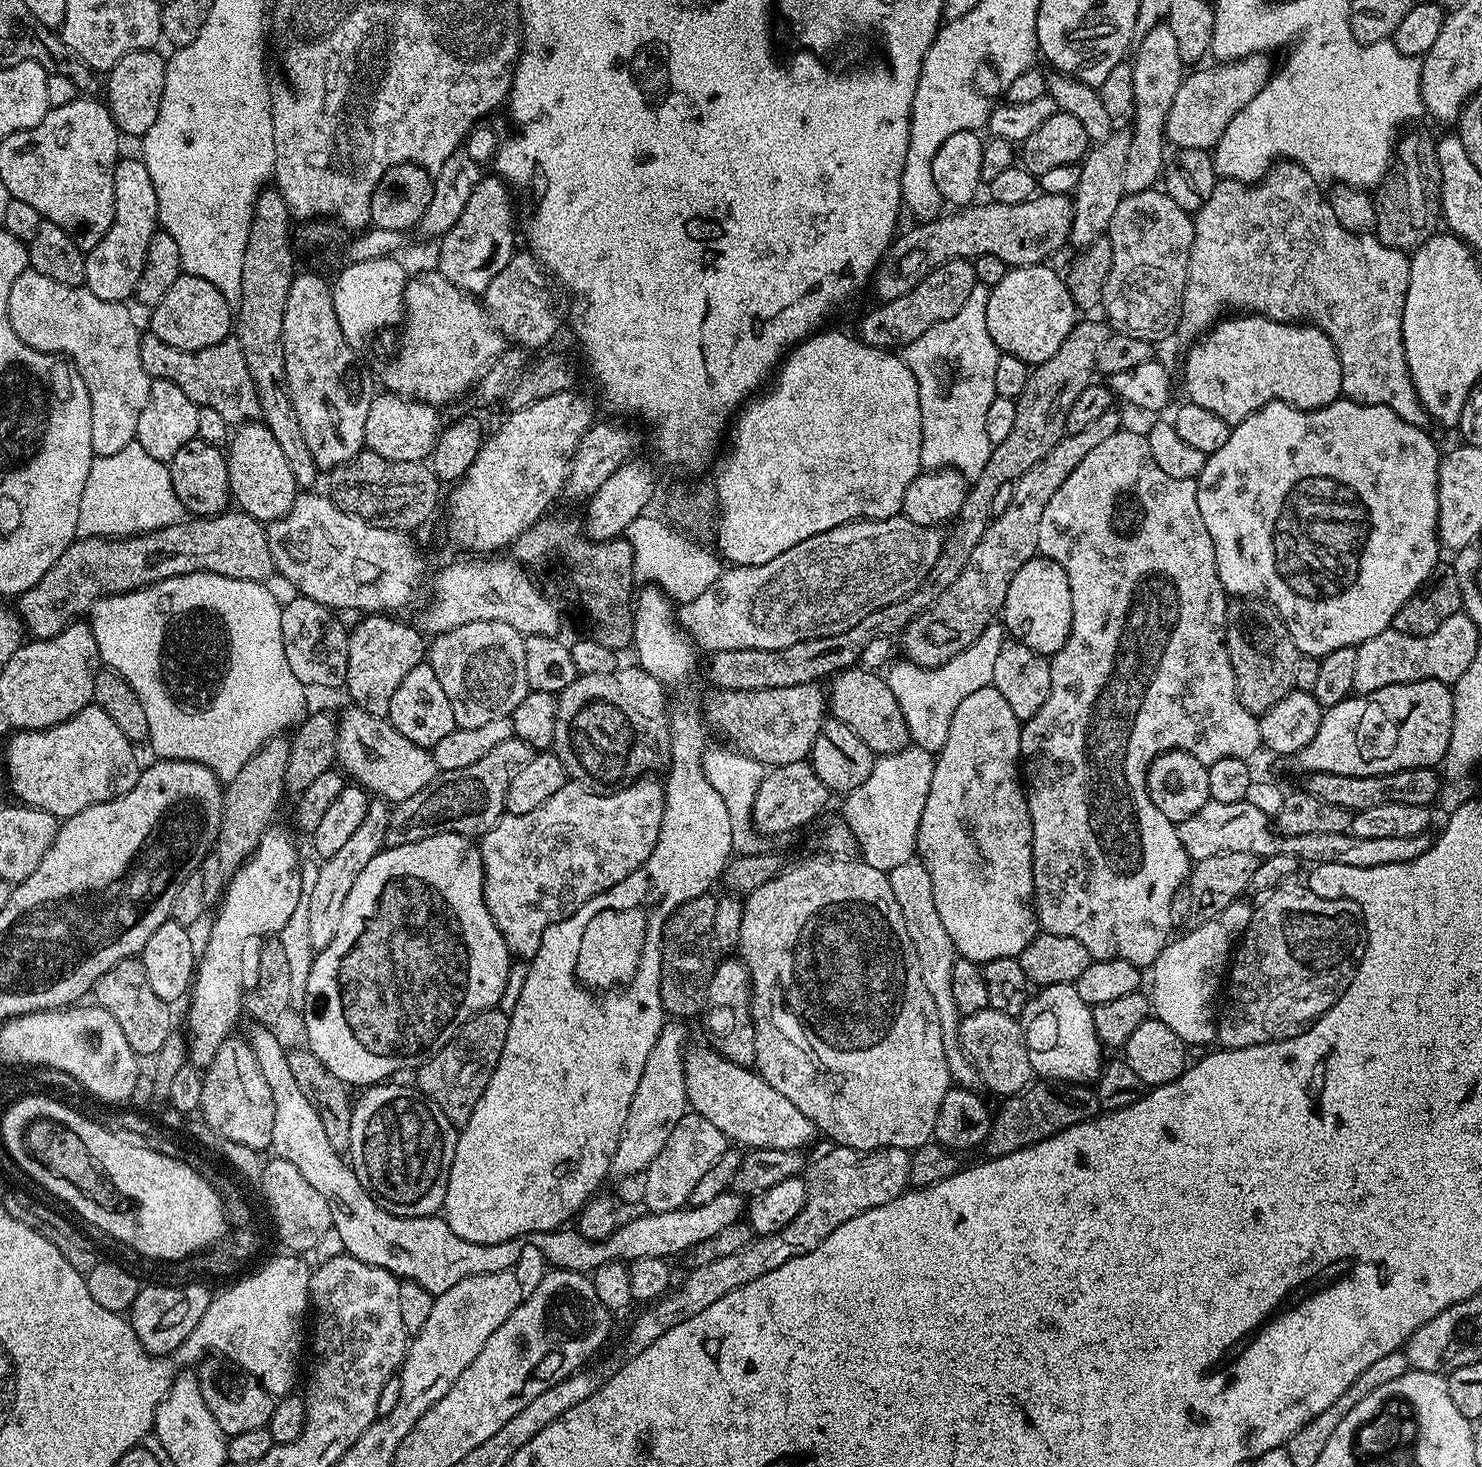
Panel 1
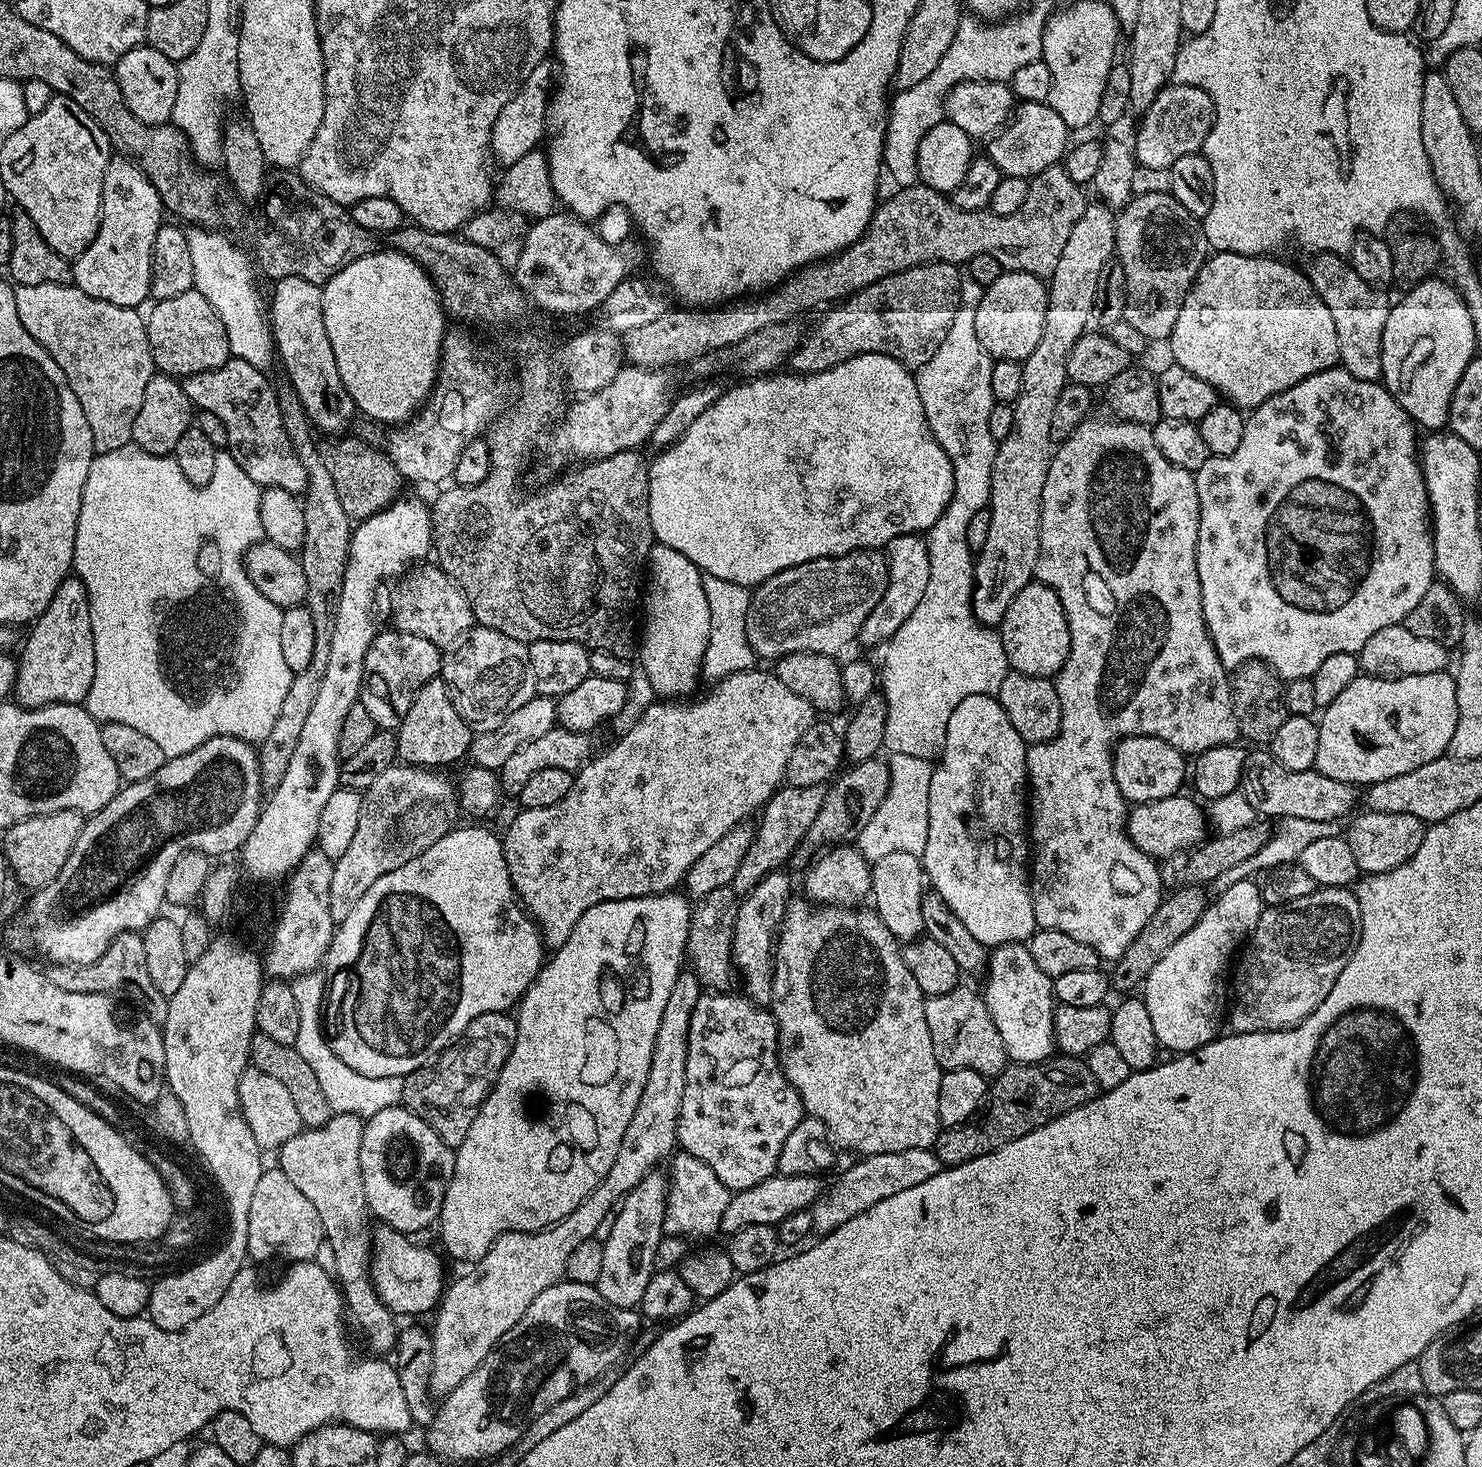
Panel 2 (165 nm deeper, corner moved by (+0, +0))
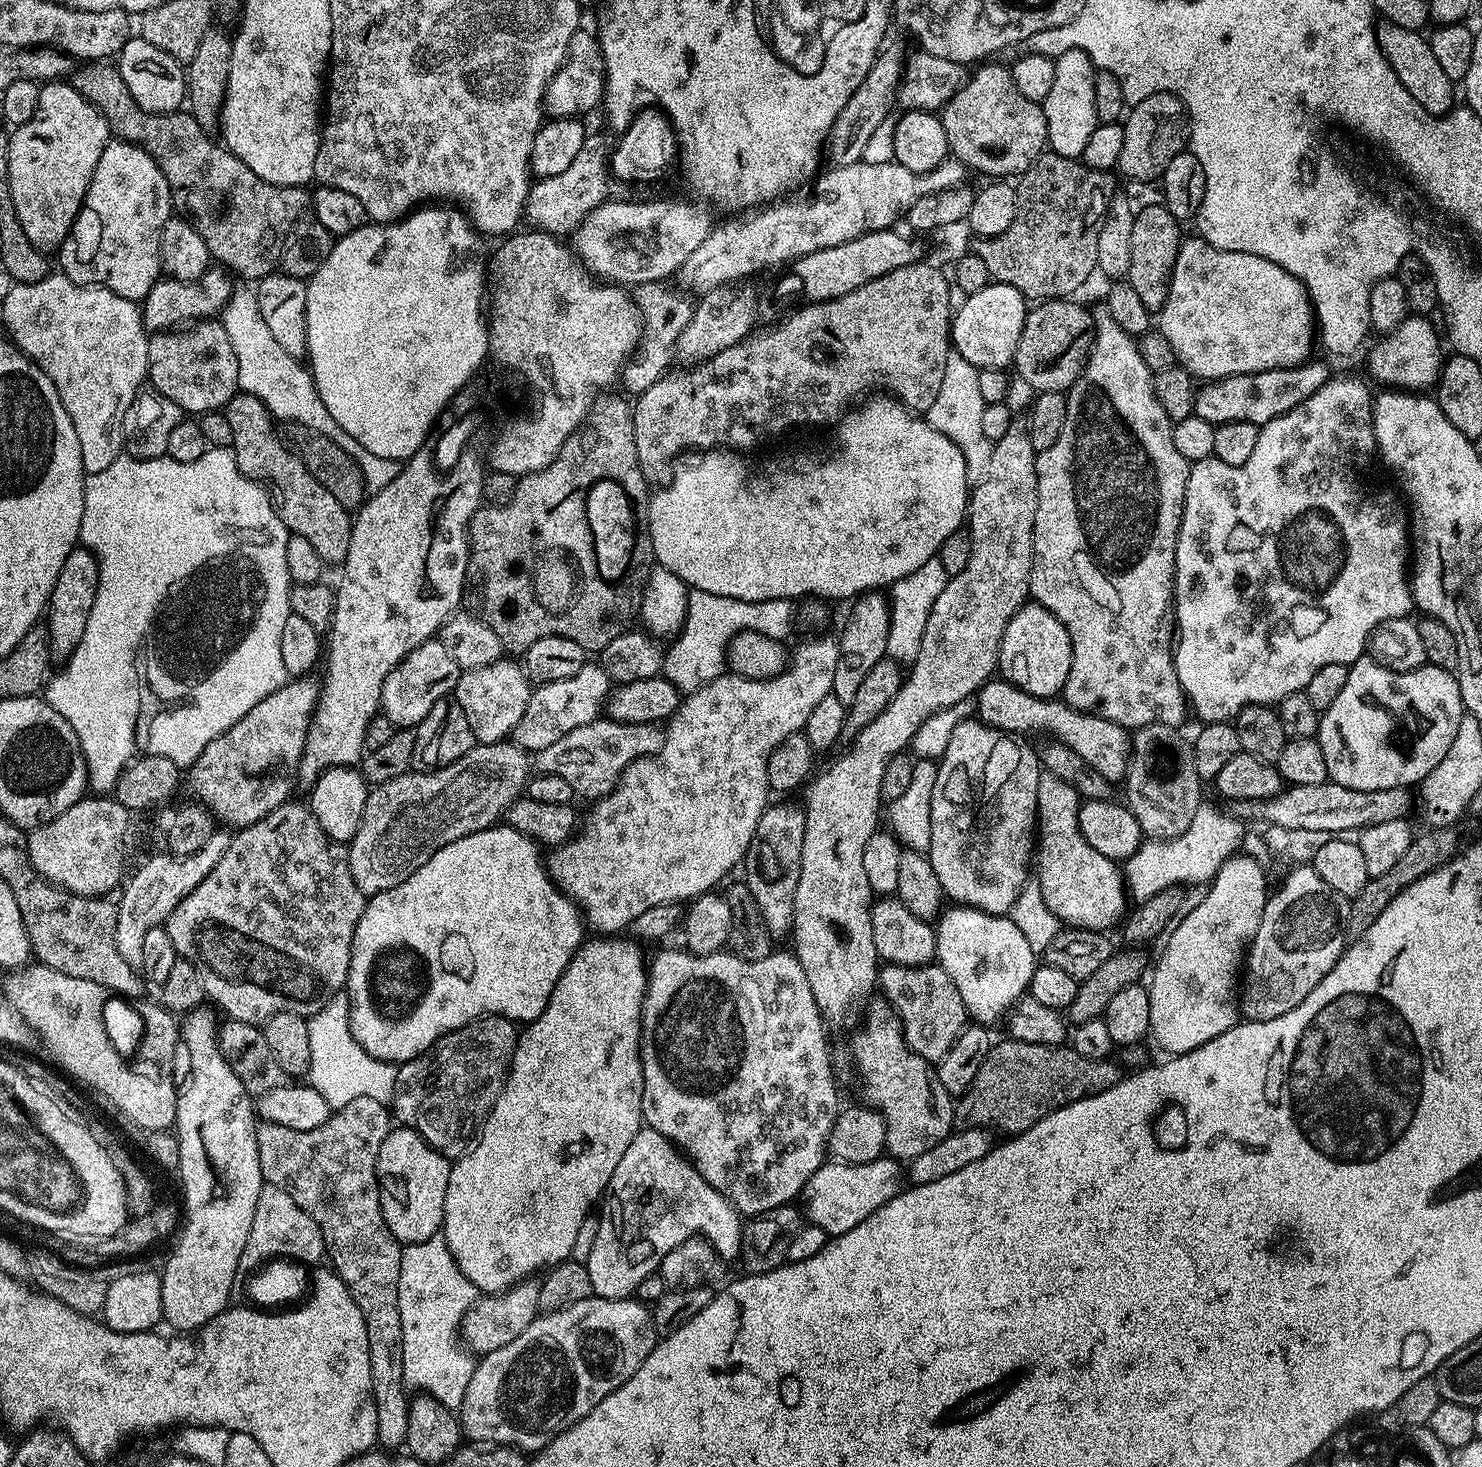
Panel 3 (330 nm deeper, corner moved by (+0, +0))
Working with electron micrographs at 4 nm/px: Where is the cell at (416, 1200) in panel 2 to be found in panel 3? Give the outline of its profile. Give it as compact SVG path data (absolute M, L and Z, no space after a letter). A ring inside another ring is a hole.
M396 1126L386 1134L386 1142L382 1142L382 1150L378 1150L376 1181L380 1187L382 1218L386 1218L386 1226L390 1226L390 1234L394 1234L394 1238L399 1240L401 1245L425 1242L443 1229L446 1186L451 1169L449 1157L442 1155L441 1152L435 1152L414 1129Z

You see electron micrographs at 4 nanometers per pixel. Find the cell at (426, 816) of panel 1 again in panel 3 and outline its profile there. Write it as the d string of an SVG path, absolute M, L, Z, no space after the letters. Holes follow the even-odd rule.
M597 718L586 726L578 726L578 730L570 730L570 734L562 734L558 742L535 753L534 768L537 773L558 774L558 778L566 778L577 797L585 796L588 802L595 802L616 789L622 773L638 758L656 755L663 741L663 727Z

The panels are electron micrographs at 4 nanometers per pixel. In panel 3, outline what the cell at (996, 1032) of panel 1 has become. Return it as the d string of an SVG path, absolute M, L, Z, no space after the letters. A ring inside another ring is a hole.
M885 963L878 972L878 988L884 991L881 992L883 999L900 1017L908 1047L927 1060L939 1062L969 1023L968 1007L962 1002L962 994L958 994L954 982L950 982L939 963L924 964L921 968Z

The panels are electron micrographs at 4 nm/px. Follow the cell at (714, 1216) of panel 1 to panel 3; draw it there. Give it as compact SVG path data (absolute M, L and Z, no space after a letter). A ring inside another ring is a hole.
M881 1158L865 1164L825 1162L806 1182L802 1212L807 1223L822 1226L829 1238L841 1236L846 1234L846 1230L854 1230L854 1226L866 1222L874 1210L886 1206L886 1202L902 1190L905 1180L901 1161L895 1158Z

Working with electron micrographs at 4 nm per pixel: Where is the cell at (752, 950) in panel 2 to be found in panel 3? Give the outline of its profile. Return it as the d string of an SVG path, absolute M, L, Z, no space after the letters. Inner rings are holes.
M769 803L762 818L758 818L748 855L742 861L743 883L748 885L750 894L754 894L762 922L774 938L787 937L792 931L794 894L798 890L798 878L802 870L802 834L806 834L806 818L799 803Z

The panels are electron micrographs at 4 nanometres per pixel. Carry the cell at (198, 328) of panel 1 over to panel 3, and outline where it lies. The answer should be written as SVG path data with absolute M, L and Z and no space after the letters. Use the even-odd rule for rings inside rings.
M209 318L203 322L197 323L195 326L189 327L187 330L176 330L171 334L152 334L148 337L148 379L147 383L151 385L155 392L162 394L166 398L170 398L170 402L174 402L174 406L180 408L184 414L203 414L205 412L215 412L223 409L232 401L236 395L240 383L238 382L238 358L234 358L234 346L230 346L230 338L226 335L226 330L219 319Z

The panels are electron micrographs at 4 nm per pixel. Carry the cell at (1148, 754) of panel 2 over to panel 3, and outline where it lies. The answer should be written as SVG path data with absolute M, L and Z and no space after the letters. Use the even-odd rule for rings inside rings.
M993 678L980 689L975 697L976 708L979 719L990 725L991 728L1000 728L1003 732L1013 734L1024 734L1020 732L1045 732L1045 737L1055 738L1058 743L1070 746L1082 762L1089 766L1094 766L1102 778L1113 782L1123 781L1124 775L1128 773L1128 753L1130 751L1130 732L1120 724L1110 722L1106 718L1098 718L1089 712L1080 712L1077 708L1071 708L1063 699L1045 698L1042 696L1031 696L1026 694L1022 689L1016 688L1013 684L1008 683L1003 678Z

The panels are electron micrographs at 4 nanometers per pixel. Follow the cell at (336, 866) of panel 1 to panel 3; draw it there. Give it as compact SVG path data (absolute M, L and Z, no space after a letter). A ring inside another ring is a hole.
M511 742L499 744L477 743L462 758L450 762L450 766L436 768L433 772L413 770L398 778L390 778L390 782L377 784L369 791L366 798L366 810L362 810L362 822L358 822L358 834L347 845L350 874L354 874L354 882L358 882L358 890L362 890L365 898L376 896L382 890L390 890L398 886L398 882L406 882L418 866L426 866L430 858L442 846L462 838L466 834L474 834L478 830L486 830L497 823L496 820L505 815L508 807L520 799L530 779L530 756L524 749Z

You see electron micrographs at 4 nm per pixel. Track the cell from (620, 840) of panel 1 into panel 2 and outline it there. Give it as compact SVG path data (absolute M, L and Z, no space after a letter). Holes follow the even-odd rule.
M771 671L760 672L732 672L726 678L715 681L705 696L685 699L683 702L656 702L652 704L624 733L620 741L613 748L604 753L593 755L588 763L575 773L570 794L562 798L562 802L554 802L554 806L541 808L526 808L517 811L517 816L508 824L508 829L502 832L504 858L508 873L512 879L512 889L516 892L516 899L526 909L529 916L540 929L540 939L545 949L555 950L566 942L570 930L574 928L578 918L590 910L590 906L598 906L602 902L611 900L625 900L631 896L650 896L653 892L667 892L673 886L683 881L693 862L700 858L706 850L718 842L727 831L733 830L736 825L743 825L747 816L764 807L776 789L781 787L786 770L786 761L790 758L790 750L806 734L806 730L817 719L818 713L806 698L798 698L794 690L789 690Z

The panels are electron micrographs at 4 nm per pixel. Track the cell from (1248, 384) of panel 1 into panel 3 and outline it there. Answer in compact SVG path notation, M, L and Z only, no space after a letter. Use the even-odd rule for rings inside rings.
M1193 234L1192 237L1185 239L1178 250L1178 258L1174 262L1172 271L1172 282L1168 297L1164 307L1158 312L1158 331L1164 335L1166 342L1174 346L1177 361L1182 362L1185 371L1192 374L1193 377L1201 381L1221 380L1223 376L1237 376L1238 374L1250 374L1251 372L1265 372L1275 368L1293 368L1299 364L1305 363L1313 355L1312 340L1314 344L1314 313L1312 310L1312 301L1308 299L1308 290L1304 283L1295 280L1288 272L1284 272L1280 266L1262 258L1258 254L1246 254L1245 252L1223 252L1210 242L1206 242L1199 235Z

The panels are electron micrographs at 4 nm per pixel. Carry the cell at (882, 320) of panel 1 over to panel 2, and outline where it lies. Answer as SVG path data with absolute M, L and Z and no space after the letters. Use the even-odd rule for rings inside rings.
M920 264L917 268L907 268L905 272L895 272L886 278L882 278L878 282L874 282L870 286L866 286L862 290L852 293L851 296L839 301L835 306L829 307L824 317L817 322L813 328L809 327L805 331L804 338L801 340L796 351L790 357L791 371L797 374L807 374L810 372L821 372L827 368L838 366L838 362L846 362L855 356L862 354L886 354L890 358L894 358L898 363L903 364L909 370L915 370L922 367L926 362L930 362L930 358L934 358L934 354L938 350L938 346L942 346L942 338L946 338L946 334L950 330L950 326L956 317L956 308L960 305L960 282L962 272L955 264Z

